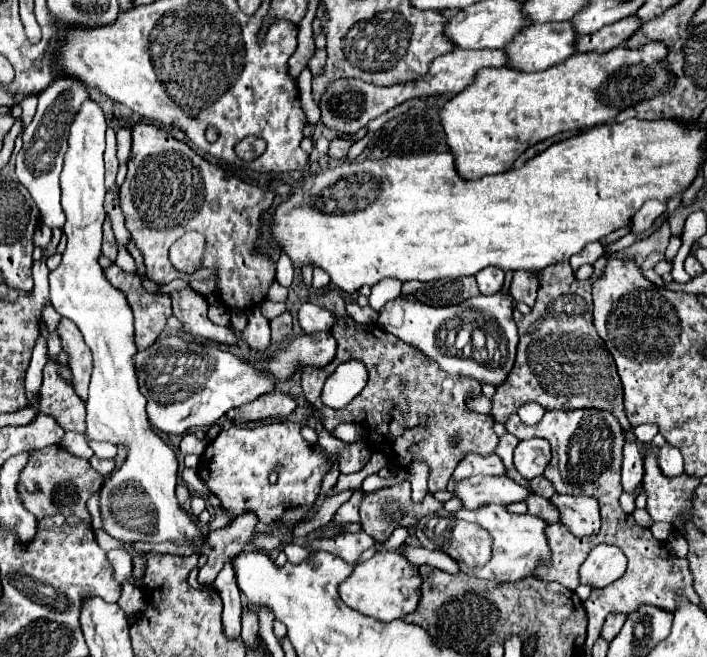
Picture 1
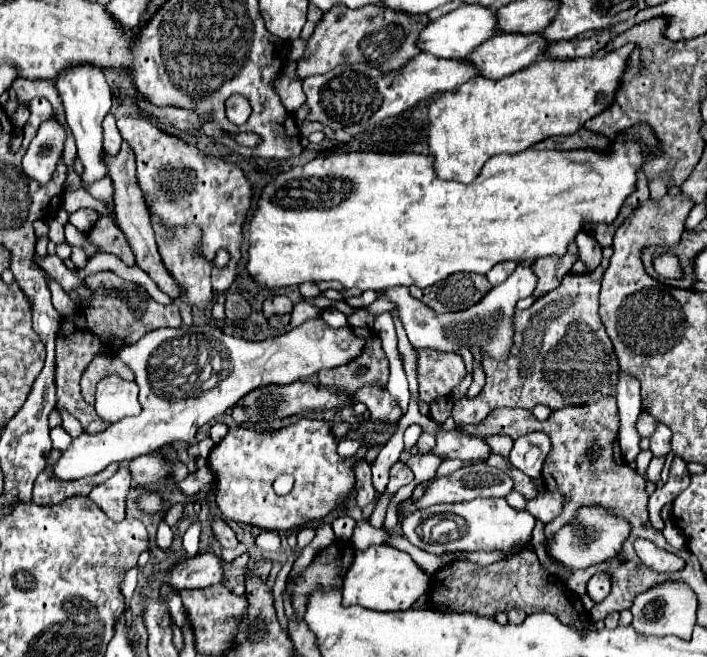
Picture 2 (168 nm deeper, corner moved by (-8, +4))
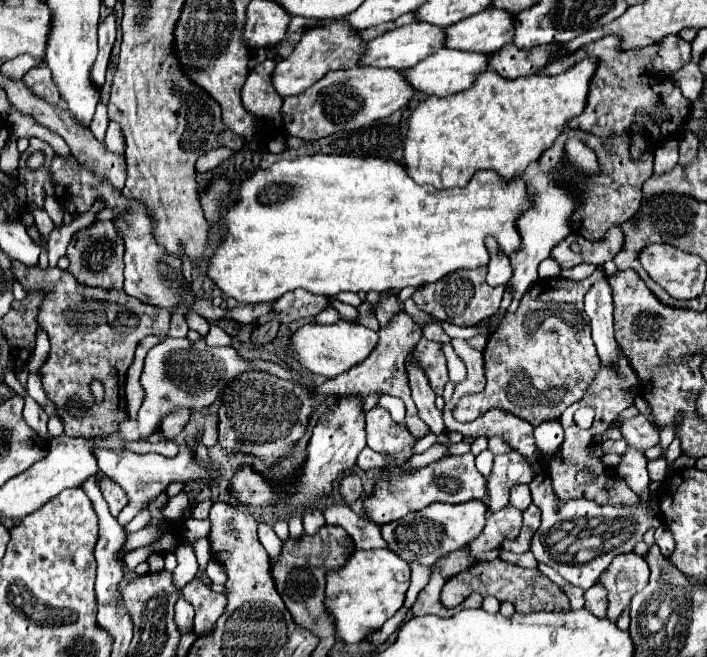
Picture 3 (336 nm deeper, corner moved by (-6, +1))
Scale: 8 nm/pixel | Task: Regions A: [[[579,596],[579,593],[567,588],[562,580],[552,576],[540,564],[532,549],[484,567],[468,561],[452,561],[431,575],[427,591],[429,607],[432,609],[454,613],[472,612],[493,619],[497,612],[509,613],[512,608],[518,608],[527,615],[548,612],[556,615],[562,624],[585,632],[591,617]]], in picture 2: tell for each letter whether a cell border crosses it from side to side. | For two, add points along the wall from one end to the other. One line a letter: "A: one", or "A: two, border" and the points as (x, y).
A: one

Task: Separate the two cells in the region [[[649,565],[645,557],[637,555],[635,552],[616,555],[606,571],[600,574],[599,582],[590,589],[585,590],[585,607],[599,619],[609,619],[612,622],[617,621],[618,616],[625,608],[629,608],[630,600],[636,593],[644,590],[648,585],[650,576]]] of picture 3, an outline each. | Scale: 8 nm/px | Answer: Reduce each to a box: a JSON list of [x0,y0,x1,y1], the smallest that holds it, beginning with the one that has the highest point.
[[599,552,650,621],[584,582,609,619]]

